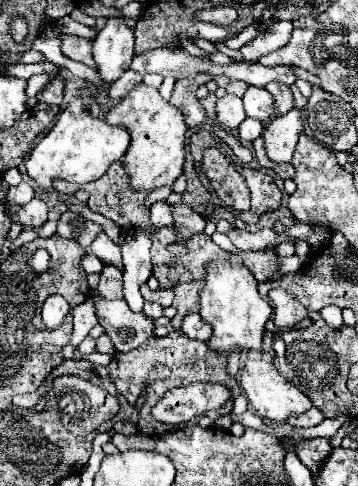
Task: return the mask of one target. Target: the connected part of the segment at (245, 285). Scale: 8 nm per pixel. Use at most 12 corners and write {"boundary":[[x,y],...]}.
{"boundary":[[238,250],[206,264],[210,348],[260,350],[272,306]]}

